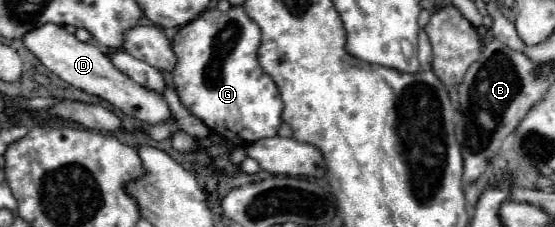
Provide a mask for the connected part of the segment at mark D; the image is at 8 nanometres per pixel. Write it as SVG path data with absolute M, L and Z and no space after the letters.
M47 23L39 29L33 29L23 37L23 43L47 69L51 69L63 81L67 81L69 85L73 85L85 93L105 99L107 103L111 103L125 115L135 117L135 119L149 123L149 125L173 121L173 113L161 93L151 91L151 89L135 83L127 75L123 75L119 69L115 69L115 65L109 61L109 57L105 53L101 53L93 43L77 41L75 35L67 33L61 25Z

